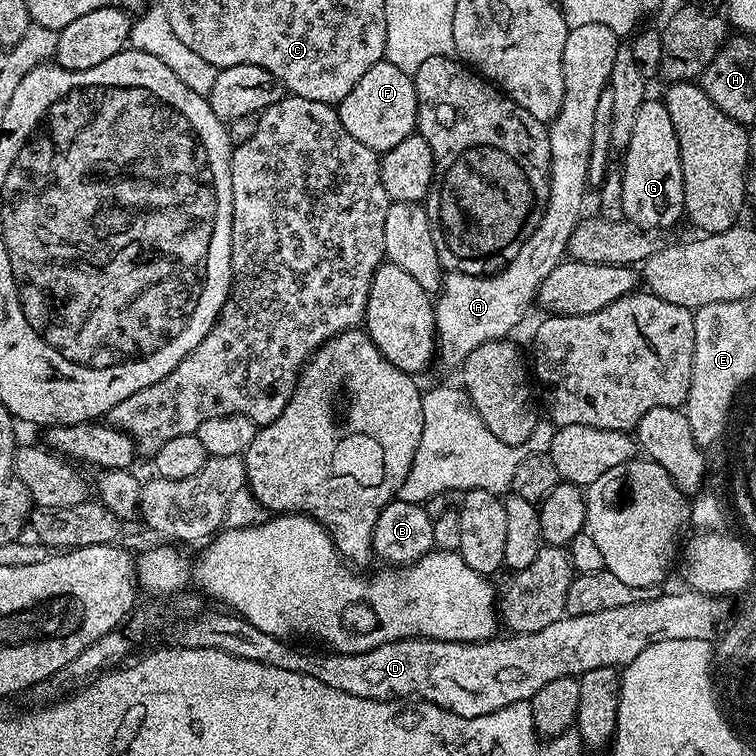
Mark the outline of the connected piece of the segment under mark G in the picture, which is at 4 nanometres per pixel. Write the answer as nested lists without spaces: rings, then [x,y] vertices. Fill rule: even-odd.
[[[663,99],[645,100],[638,119],[634,121],[634,134],[630,134],[630,146],[623,149],[622,186],[618,189],[620,204],[624,207],[623,219],[638,224],[645,230],[672,228],[684,215],[684,183],[682,162],[678,150],[678,134],[674,134],[674,122],[670,122],[670,110]]]

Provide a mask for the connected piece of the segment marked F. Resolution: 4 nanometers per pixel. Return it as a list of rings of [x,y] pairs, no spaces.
[[[387,58],[379,60],[377,64],[370,66],[370,70],[366,70],[366,74],[362,74],[358,86],[354,86],[354,90],[350,90],[350,94],[346,94],[344,101],[338,105],[338,111],[342,126],[346,126],[348,133],[358,138],[362,146],[370,146],[370,150],[378,154],[386,153],[394,146],[398,146],[398,142],[416,132],[418,94],[415,79],[409,73],[398,70],[398,66],[391,64]]]

